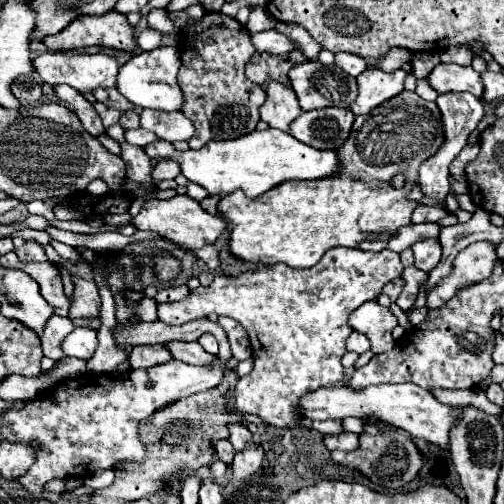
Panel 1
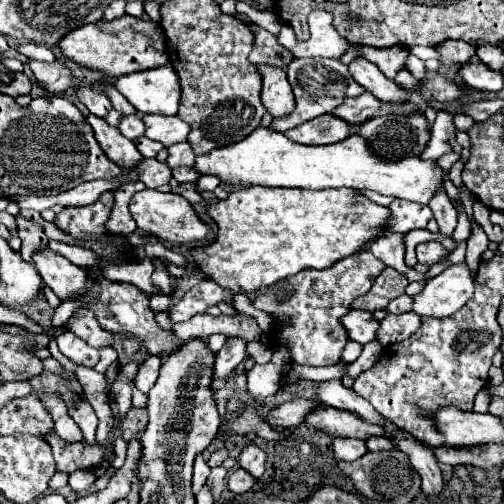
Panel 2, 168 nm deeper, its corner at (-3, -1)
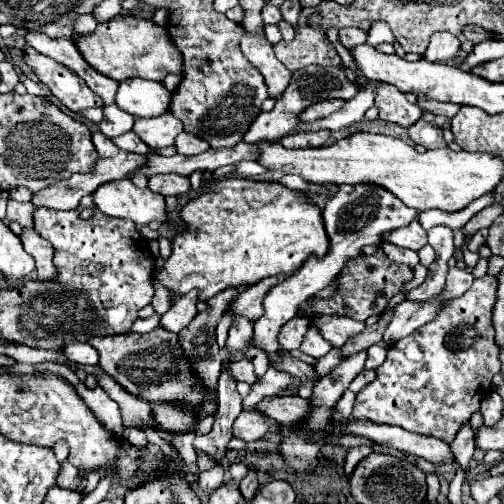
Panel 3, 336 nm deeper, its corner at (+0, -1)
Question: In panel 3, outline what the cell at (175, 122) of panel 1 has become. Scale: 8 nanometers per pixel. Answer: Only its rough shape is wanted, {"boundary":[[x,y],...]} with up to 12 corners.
{"boundary":[[170,112],[138,118],[134,132],[154,150],[172,146],[182,122]]}

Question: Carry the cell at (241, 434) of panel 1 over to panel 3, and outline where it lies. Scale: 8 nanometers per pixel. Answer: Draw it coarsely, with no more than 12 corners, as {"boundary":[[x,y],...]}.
{"boundary":[[250,470],[240,482],[240,494],[252,500],[258,490],[256,472]]}

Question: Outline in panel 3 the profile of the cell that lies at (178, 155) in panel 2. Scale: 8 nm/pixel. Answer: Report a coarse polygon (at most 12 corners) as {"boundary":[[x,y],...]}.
{"boundary":[[182,132],[176,138],[178,154],[192,156],[208,150],[204,138]]}

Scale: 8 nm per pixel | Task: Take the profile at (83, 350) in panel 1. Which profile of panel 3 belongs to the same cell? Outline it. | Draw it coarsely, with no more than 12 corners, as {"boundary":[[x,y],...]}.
{"boundary":[[72,342],[64,348],[70,362],[98,366],[98,352],[90,344]]}

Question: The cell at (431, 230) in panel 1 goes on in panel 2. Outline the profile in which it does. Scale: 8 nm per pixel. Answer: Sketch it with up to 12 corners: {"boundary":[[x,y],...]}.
{"boundary":[[393,232],[377,238],[369,250],[407,277],[429,280],[449,264],[439,262],[425,273],[405,264],[405,236]]}

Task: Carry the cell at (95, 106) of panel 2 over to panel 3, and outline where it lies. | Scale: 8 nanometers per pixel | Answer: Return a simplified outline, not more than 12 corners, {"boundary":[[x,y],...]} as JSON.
{"boundary":[[22,48],[24,62],[72,112],[104,102],[60,62]]}

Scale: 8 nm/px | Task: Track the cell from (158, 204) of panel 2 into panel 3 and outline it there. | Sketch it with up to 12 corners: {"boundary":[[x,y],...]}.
{"boundary":[[128,178],[102,184],[94,210],[138,226],[168,222],[162,194]]}

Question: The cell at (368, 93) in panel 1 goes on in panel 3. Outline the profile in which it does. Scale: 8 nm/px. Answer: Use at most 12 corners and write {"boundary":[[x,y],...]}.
{"boundary":[[326,100],[308,106],[302,114],[302,122],[324,118],[340,106],[342,100]]}

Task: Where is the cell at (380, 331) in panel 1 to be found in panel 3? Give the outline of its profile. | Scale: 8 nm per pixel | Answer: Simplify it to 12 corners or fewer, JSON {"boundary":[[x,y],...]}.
{"boundary":[[316,316],[312,324],[324,340],[340,348],[364,322],[348,316]]}

